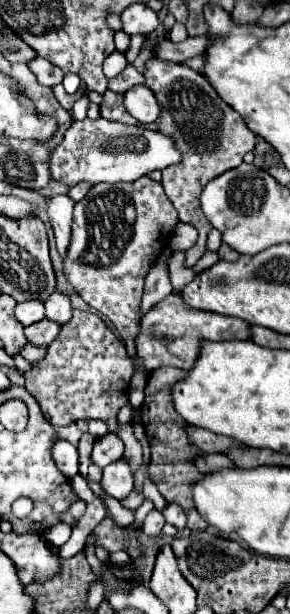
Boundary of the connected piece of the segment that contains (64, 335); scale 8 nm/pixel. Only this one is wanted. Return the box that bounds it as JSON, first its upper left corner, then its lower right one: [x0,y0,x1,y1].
[25,311,143,473]

